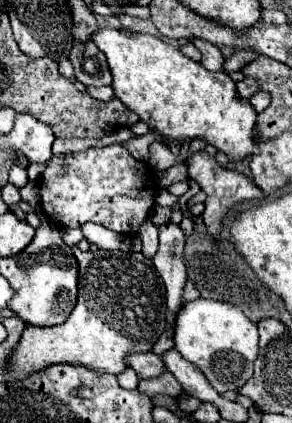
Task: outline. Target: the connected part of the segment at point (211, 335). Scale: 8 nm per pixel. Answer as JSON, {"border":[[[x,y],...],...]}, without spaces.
{"border":[[[198,298],[186,302],[176,318],[174,348],[192,362],[208,378],[218,394],[240,390],[252,376],[252,366],[258,356],[258,326],[248,316],[228,302]]]}

